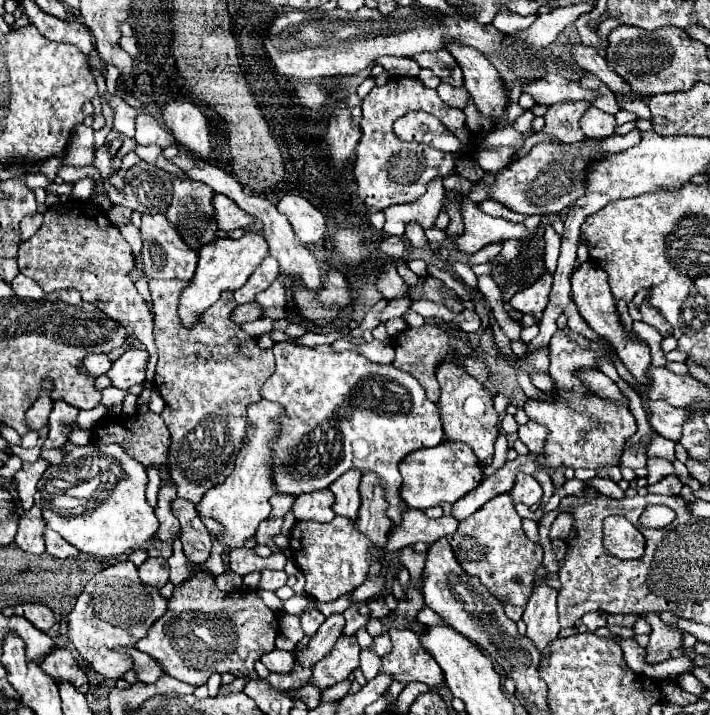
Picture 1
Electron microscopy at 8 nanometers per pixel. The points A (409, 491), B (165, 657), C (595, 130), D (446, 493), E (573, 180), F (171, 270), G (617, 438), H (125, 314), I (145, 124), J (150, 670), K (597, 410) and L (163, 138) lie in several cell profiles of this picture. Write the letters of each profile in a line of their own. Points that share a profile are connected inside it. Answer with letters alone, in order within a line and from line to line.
A D
B
C
E
F
G K
H
I L
J

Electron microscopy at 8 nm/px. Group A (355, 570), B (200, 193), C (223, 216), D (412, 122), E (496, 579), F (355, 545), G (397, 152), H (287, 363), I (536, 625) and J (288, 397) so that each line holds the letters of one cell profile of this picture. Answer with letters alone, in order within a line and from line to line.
A F
B
C
D
E
G
H J
I

